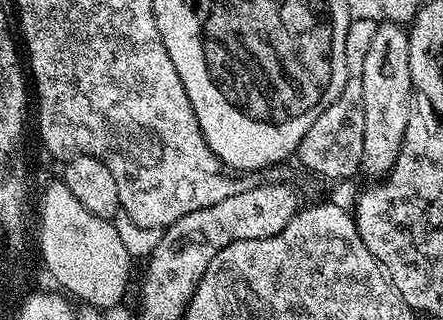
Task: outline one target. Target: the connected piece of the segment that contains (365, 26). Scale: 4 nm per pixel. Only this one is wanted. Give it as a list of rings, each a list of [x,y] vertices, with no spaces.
[[[350,20],[348,32],[344,36],[344,48],[346,49],[346,83],[344,88],[340,92],[340,96],[336,96],[336,100],[332,100],[332,104],[328,104],[328,108],[324,108],[324,112],[320,112],[320,116],[316,116],[316,120],[312,120],[312,128],[308,128],[308,132],[304,132],[304,138],[300,140],[298,145],[296,158],[299,158],[312,173],[319,174],[322,178],[350,178],[354,173],[359,173],[362,170],[362,157],[364,156],[364,84],[362,83],[362,73],[364,72],[364,55],[368,53],[378,24],[378,20]]]

